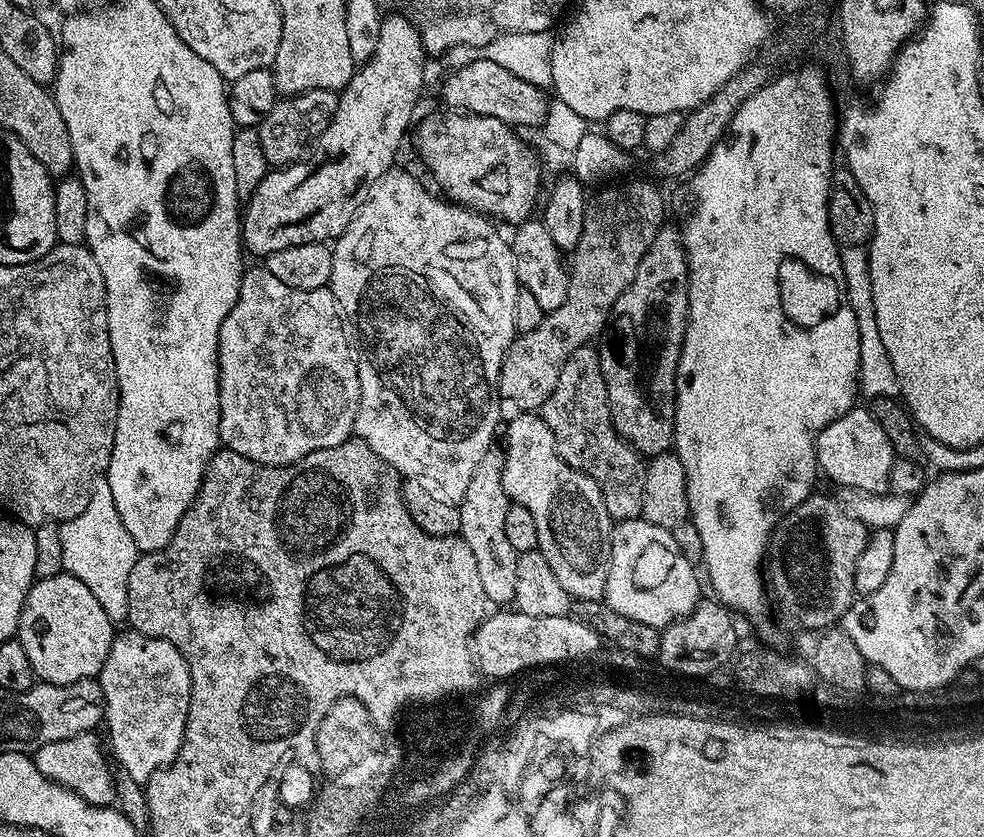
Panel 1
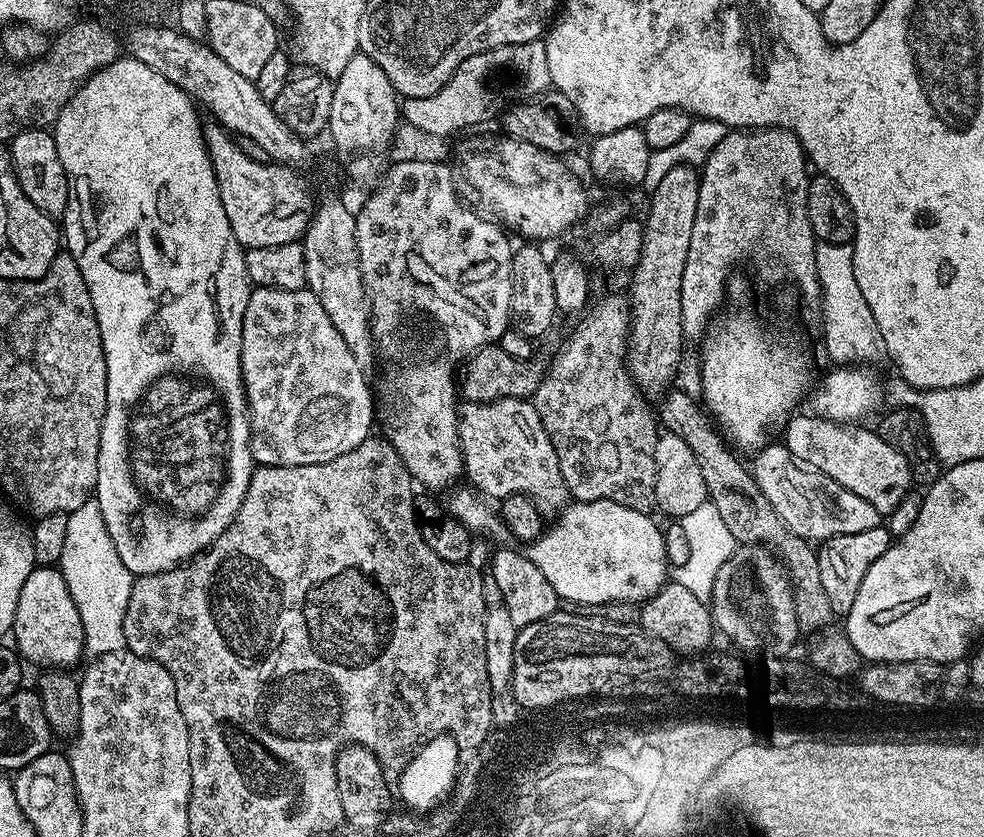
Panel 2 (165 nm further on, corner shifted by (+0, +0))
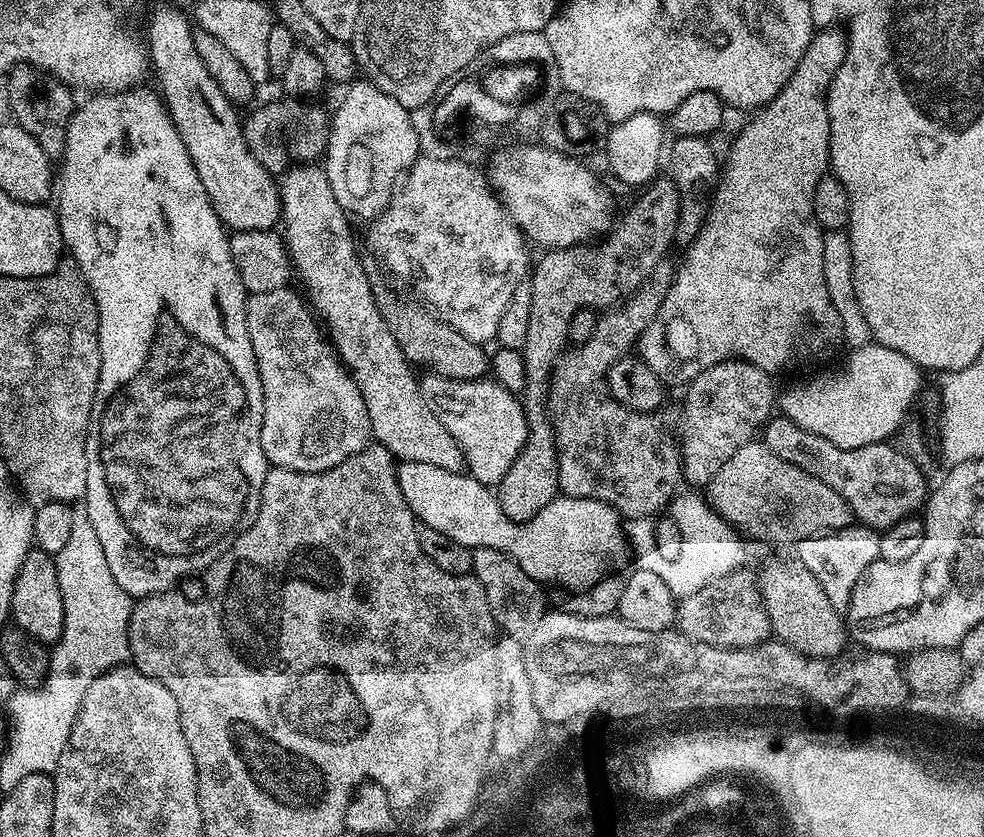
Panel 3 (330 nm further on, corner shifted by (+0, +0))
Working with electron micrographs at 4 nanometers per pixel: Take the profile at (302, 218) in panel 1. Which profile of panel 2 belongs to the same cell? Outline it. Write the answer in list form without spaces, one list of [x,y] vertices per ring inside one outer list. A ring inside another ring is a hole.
[[[215,122],[209,125],[205,129],[204,144],[208,147],[208,157],[216,174],[226,218],[230,218],[230,226],[234,230],[234,238],[238,238],[245,249],[293,243],[292,232],[296,232],[296,224],[288,224],[288,220],[272,220],[272,180],[268,180],[264,164],[242,154],[239,143],[221,125]]]

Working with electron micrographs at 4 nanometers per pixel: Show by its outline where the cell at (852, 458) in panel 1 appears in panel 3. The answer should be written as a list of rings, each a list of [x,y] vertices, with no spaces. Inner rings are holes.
[[[795,426],[789,427],[788,437],[776,432],[770,441],[773,452],[792,464],[803,468],[811,476],[817,476],[823,484],[840,495],[863,527],[873,530],[893,528],[900,520],[907,520],[919,513],[929,495],[926,477],[891,443],[867,444],[861,448],[839,448],[826,438],[814,436]]]

